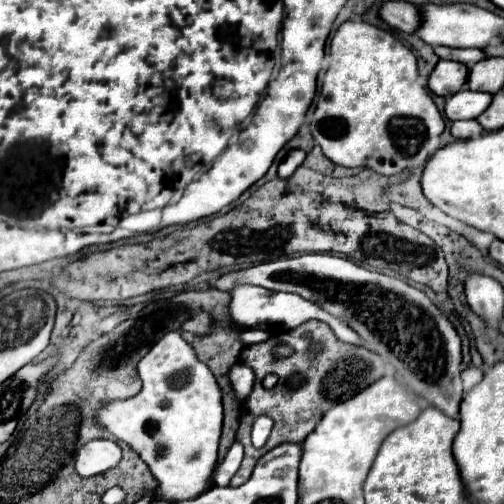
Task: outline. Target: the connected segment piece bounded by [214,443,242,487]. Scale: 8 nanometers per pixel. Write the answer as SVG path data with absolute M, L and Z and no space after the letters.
M234 443L230 447L230 451L226 453L224 461L214 471L214 485L218 485L218 487L228 485L230 483L230 477L234 477L234 473L240 467L240 463L242 463L242 445L240 443Z

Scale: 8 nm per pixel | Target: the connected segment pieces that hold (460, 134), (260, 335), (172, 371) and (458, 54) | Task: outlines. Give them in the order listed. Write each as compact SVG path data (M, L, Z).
M454 121L452 123L452 137L454 139L474 139L482 135L482 127L478 121Z
M246 329L246 331L242 331L242 335L240 335L240 341L242 343L260 343L260 341L266 341L268 337L270 337L272 333L268 333L268 331L258 331L258 329Z
M182 331L166 333L138 363L138 373L142 379L142 391L126 401L108 403L98 411L98 423L106 427L116 439L128 443L150 467L154 479L158 481L154 500L166 502L196 499L210 489L212 471L218 463L218 443L224 423L224 405L220 387L212 371L198 361L190 345L182 339Z
M436 47L434 53L440 59L454 59L454 61L460 61L464 65L474 65L474 63L486 59L484 51L478 51L478 49L448 49L448 47Z

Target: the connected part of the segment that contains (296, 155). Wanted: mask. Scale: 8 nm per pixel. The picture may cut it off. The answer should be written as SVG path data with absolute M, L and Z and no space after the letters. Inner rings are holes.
M296 149L296 151L290 151L288 155L286 155L286 159L280 163L280 167L278 167L278 177L280 179L290 179L292 175L294 175L294 171L304 163L304 159L306 159L306 153L304 151L300 151L300 149Z

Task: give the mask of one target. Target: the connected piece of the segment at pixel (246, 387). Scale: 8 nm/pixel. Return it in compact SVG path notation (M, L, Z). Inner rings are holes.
M236 363L236 365L232 367L230 381L232 381L232 385L236 387L236 397L238 397L238 401L242 401L242 397L248 397L248 391L252 391L254 373L252 373L246 365Z

